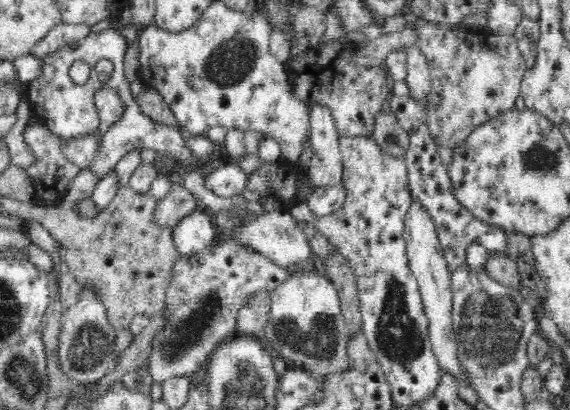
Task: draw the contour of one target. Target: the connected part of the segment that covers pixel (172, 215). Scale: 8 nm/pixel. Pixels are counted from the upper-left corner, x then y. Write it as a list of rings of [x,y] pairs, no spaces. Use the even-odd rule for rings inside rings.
[[[173,184],[171,191],[160,200],[154,216],[160,225],[175,226],[181,219],[201,209],[198,199],[182,184]]]

